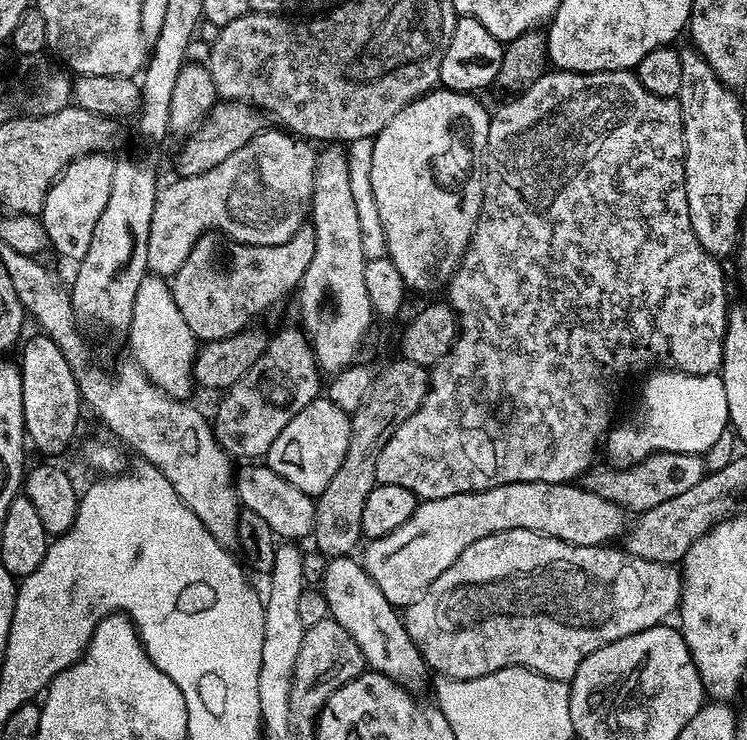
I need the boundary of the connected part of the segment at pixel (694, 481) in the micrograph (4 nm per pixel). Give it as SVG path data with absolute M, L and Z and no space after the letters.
M656 452L636 464L617 468L603 467L593 467L583 477L583 487L632 514L650 510L662 502L667 502L669 498L678 498L678 494L698 486L698 482L702 482L702 478L706 475L703 455L694 452Z

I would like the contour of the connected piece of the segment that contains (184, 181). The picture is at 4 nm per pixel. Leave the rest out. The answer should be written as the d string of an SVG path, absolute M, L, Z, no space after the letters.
M262 130L242 150L230 154L226 162L218 162L214 170L206 170L201 176L180 176L173 184L159 189L156 194L154 218L150 222L148 239L149 273L165 278L175 276L176 271L186 262L190 250L198 238L209 230L226 234L229 240L254 246L278 246L290 242L300 228L305 227L312 206L314 174L316 173L317 149L309 141L297 138L284 130L268 132Z

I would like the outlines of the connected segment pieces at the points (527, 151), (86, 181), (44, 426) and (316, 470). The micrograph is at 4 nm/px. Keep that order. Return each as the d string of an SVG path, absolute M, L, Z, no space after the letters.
M548 70L534 86L527 88L525 92L513 95L497 112L491 113L488 122L488 143L486 145L486 171L484 173L484 201L478 214L478 222L474 226L474 234L470 238L468 248L464 252L456 273L446 285L447 303L452 305L457 316L460 317L460 333L452 349L433 366L428 377L428 393L410 418L394 430L390 442L382 446L382 454L378 454L378 470L376 471L377 484L393 484L394 486L406 486L421 501L437 500L438 498L450 498L450 494L462 494L463 492L485 492L494 486L513 484L514 482L546 482L547 484L566 484L583 477L593 467L592 459L596 456L596 447L601 447L602 441L607 437L613 427L612 411L616 408L616 395L620 392L620 383L631 372L647 373L655 360L672 360L671 367L681 372L689 372L695 376L711 376L719 373L722 354L724 353L724 331L728 325L728 292L724 289L724 272L720 269L721 261L705 250L698 242L694 234L694 226L690 226L690 206L686 202L686 186L684 185L684 131L682 130L682 110L679 99L671 96L658 96L650 94L642 86L642 82L632 70L614 70L613 72L562 72Z
M91 152L66 166L59 178L52 184L46 194L44 209L40 211L40 221L48 235L51 251L65 256L71 262L79 262L90 250L90 241L94 239L94 225L102 210L106 210L106 202L110 202L110 186L114 179L116 160L103 152Z
M35 334L23 341L19 349L18 367L22 378L22 410L24 411L24 430L27 439L42 452L60 452L76 436L76 423L80 420L80 384L76 380L70 362L66 362L66 354L58 350L58 346L47 334Z
M317 398L310 402L290 422L286 422L286 430L274 438L274 446L270 446L266 457L267 467L274 470L290 486L298 486L313 498L319 497L322 490L338 474L338 466L342 466L342 458L346 458L346 446L350 446L350 430L352 422L349 413L341 410L332 400Z

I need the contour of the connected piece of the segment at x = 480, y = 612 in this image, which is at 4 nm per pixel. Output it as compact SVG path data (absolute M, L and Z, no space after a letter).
M515 528L514 530L502 530L490 534L486 538L478 538L478 542L474 542L470 546L466 546L466 550L462 550L462 554L458 554L458 558L453 562L434 583L429 584L428 591L424 593L422 598L418 598L418 602L409 604L407 608L403 609L402 619L406 630L410 634L410 638L414 642L416 649L424 655L424 662L428 665L433 673L439 674L441 677L450 680L469 680L470 678L482 678L486 674L494 674L503 668L530 668L533 672L540 672L544 676L549 676L555 680L563 680L565 682L571 681L572 676L578 670L578 666L582 666L582 662L590 654L594 654L594 650L598 650L602 646L606 646L610 642L618 642L618 638L626 638L630 634L638 634L638 630L646 630L652 628L656 624L663 624L669 618L668 615L675 613L680 606L680 589L682 587L682 572L675 564L663 564L662 562L646 562L646 558L638 558L634 554L625 552L620 546L578 546L577 544L567 544L564 540L559 540L553 536L543 536L540 532L534 530L526 530L525 528Z

